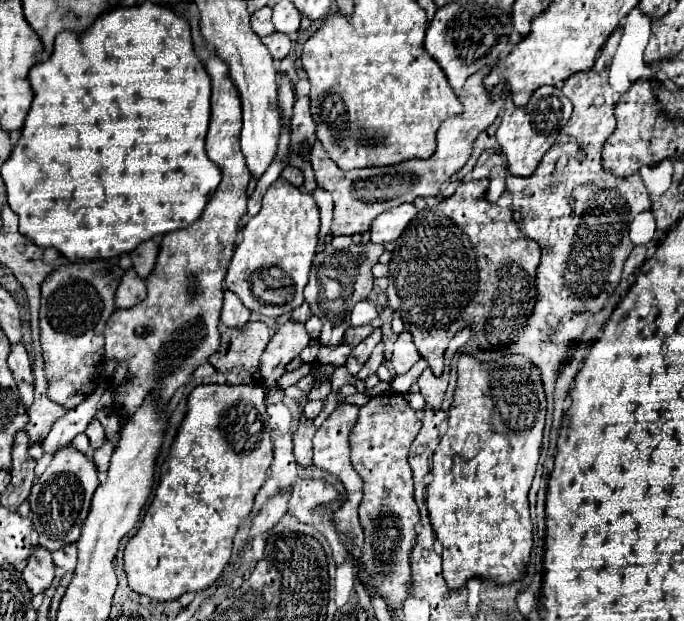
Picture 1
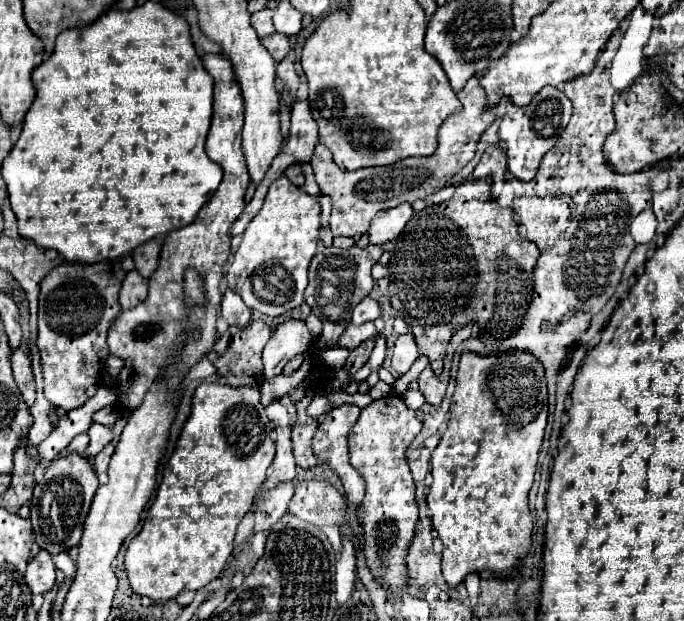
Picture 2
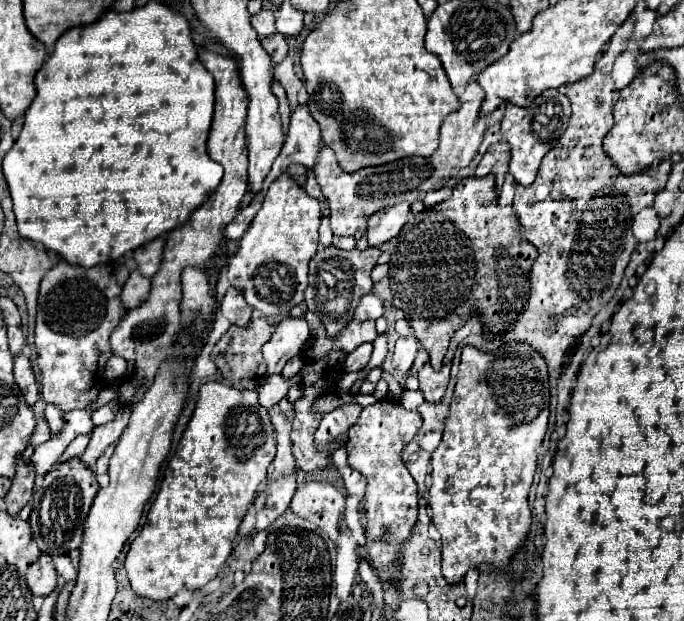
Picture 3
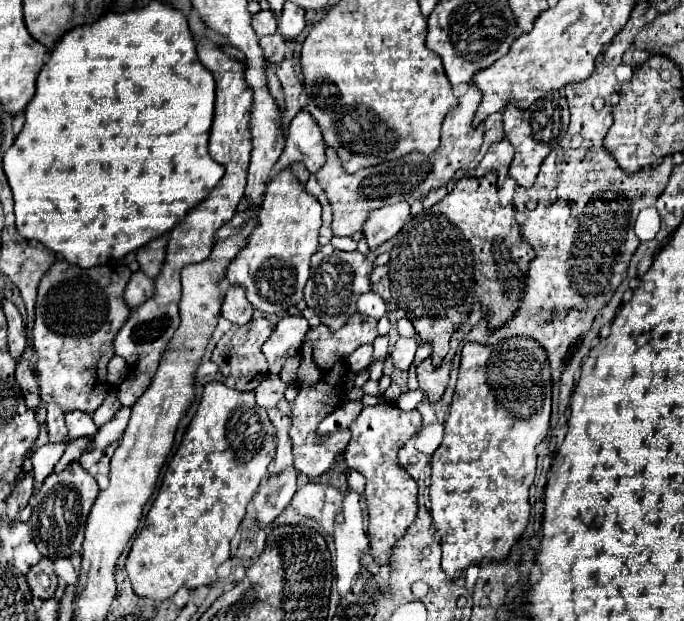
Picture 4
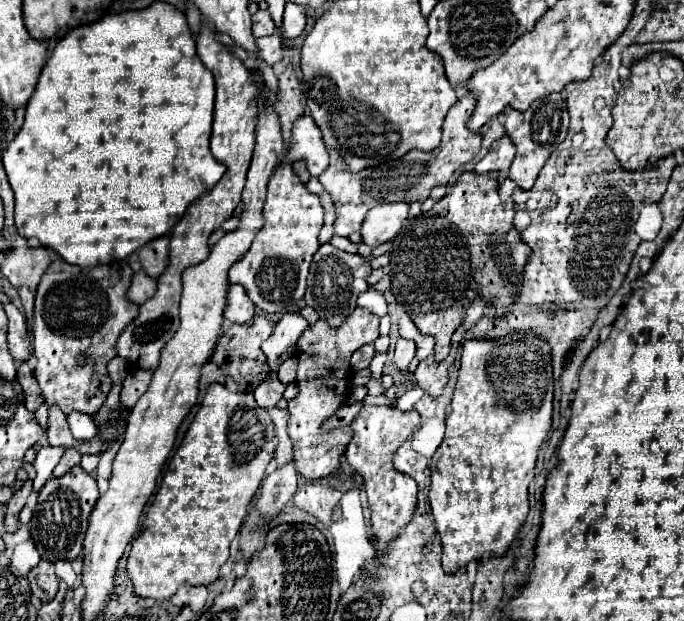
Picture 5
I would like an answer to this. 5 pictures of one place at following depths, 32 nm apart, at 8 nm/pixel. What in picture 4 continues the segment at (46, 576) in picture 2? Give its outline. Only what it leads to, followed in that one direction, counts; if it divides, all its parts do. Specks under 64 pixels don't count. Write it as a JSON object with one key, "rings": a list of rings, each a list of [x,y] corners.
{"rings":[[[40,558],[38,564],[34,564],[28,574],[26,574],[26,580],[30,584],[30,590],[34,596],[46,600],[46,598],[52,598],[52,594],[56,592],[56,586],[58,586],[58,576],[54,572],[54,562],[50,558]]]}

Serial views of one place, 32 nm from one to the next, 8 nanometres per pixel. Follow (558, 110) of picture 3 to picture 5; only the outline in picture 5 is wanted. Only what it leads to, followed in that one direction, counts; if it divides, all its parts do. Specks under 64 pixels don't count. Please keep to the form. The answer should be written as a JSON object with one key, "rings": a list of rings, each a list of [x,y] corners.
{"rings":[[[550,94],[546,98],[536,100],[526,112],[516,112],[514,108],[506,108],[504,110],[506,116],[506,134],[510,136],[510,140],[516,146],[516,158],[510,166],[510,178],[524,190],[532,188],[540,168],[544,166],[544,162],[548,160],[548,156],[560,146],[560,142],[566,138],[568,132],[568,108],[566,102],[560,94]]]}

